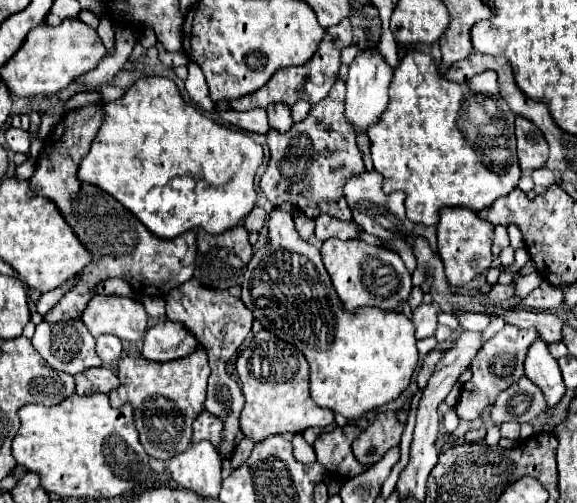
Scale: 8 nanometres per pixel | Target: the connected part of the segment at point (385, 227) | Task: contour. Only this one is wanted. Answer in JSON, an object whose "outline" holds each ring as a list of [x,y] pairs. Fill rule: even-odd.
{"outline":[[[360,172],[360,174],[352,174],[346,184],[344,184],[344,196],[346,202],[352,210],[352,216],[356,220],[356,224],[366,230],[368,234],[374,234],[380,240],[390,240],[392,236],[404,236],[406,240],[412,240],[416,234],[410,230],[414,228],[414,224],[406,218],[406,210],[404,210],[404,192],[394,192],[394,194],[384,194],[382,192],[382,176],[372,172]]]}

